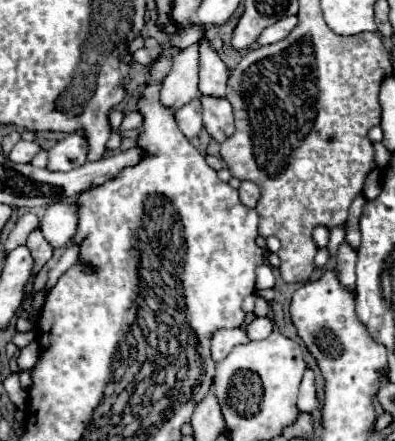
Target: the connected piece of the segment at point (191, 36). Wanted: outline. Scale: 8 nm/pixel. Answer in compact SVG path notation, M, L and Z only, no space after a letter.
M192 23L185 28L179 36L171 38L171 44L178 49L176 53L180 53L180 51L183 51L186 47L196 43L201 36L201 30L204 27L204 24Z

